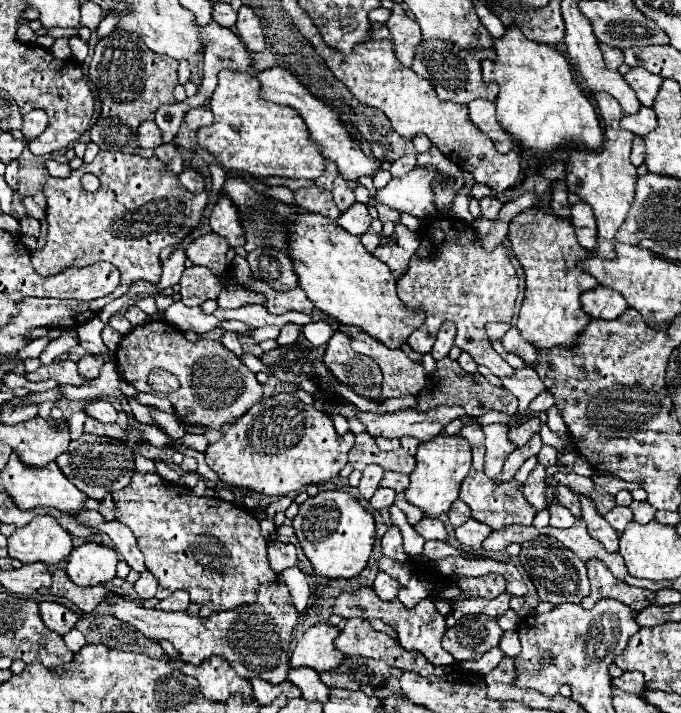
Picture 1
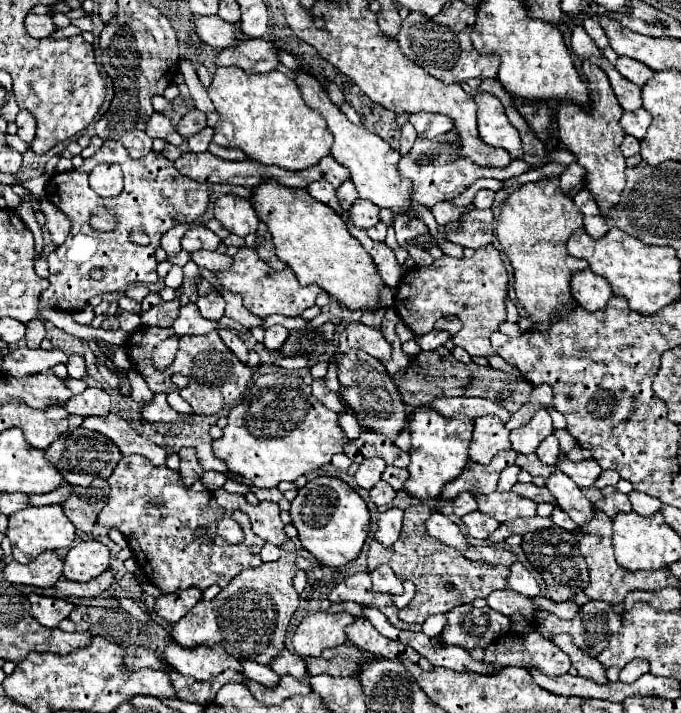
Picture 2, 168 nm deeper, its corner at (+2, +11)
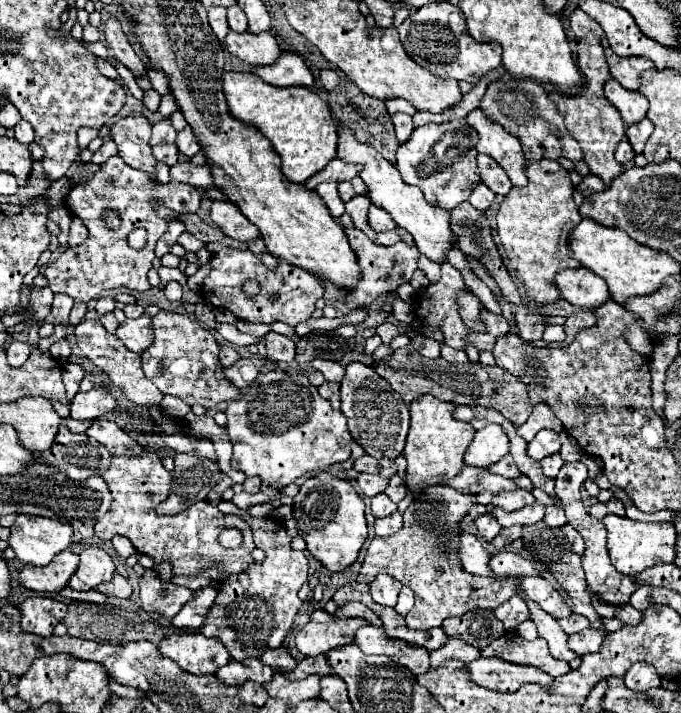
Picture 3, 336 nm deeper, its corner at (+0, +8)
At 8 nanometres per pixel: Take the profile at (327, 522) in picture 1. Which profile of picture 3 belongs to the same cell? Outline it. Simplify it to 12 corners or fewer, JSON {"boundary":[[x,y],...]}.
{"boundary":[[319,473],[293,499],[307,551],[343,571],[367,541],[365,503]]}

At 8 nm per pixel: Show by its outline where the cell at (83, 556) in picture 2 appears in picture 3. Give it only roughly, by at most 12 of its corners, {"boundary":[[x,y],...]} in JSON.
{"boundary":[[87,547],[69,579],[75,591],[95,589],[113,577],[107,551]]}

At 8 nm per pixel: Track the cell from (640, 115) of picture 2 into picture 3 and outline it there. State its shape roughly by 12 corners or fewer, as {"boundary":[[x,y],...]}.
{"boundary":[[647,117],[627,127],[627,139],[635,153],[643,151],[653,133]]}

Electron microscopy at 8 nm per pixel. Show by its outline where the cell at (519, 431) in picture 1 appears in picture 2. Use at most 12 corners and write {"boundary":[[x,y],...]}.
{"boundary":[[547,410],[511,432],[513,450],[531,454],[553,434]]}

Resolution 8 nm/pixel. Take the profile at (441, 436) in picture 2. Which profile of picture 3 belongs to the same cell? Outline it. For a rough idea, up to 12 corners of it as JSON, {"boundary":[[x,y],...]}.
{"boundary":[[447,401],[409,405],[403,455],[411,493],[463,471],[475,435]]}

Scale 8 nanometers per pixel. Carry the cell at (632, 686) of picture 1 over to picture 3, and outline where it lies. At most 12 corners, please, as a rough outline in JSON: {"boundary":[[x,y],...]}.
{"boundary":[[633,663],[625,685],[647,691],[661,685],[661,677],[649,663]]}

